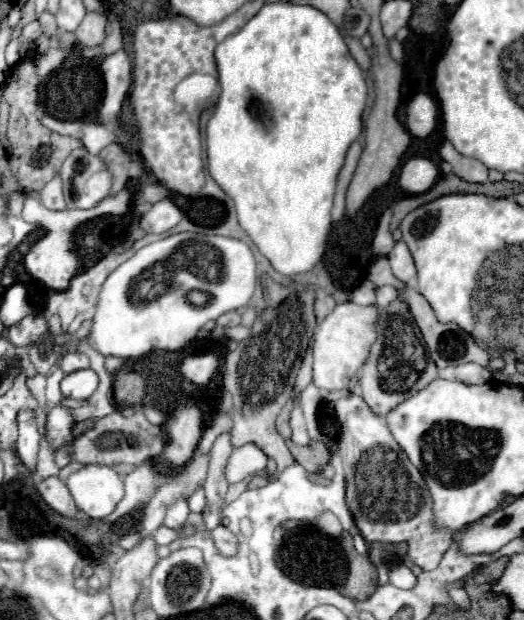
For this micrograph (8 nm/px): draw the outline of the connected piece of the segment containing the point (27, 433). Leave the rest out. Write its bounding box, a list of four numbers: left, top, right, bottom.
[17,412,39,470]

